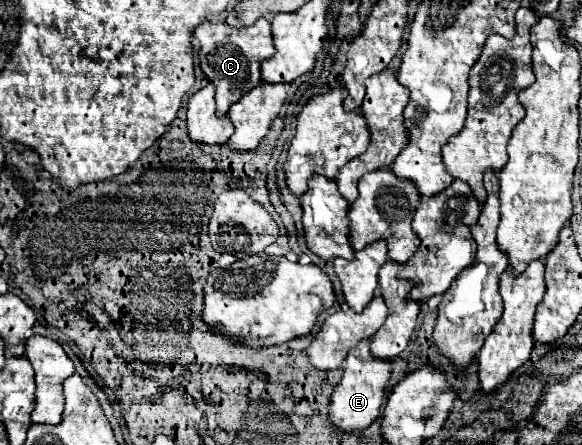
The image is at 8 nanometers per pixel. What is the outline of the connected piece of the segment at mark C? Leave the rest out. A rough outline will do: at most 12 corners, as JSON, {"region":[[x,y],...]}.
{"region":[[204,21],[200,67],[218,115],[260,83],[276,51],[272,25]]}

